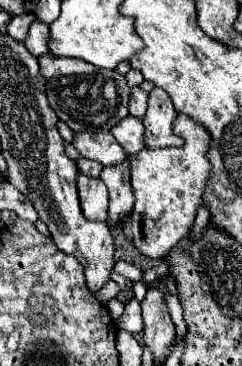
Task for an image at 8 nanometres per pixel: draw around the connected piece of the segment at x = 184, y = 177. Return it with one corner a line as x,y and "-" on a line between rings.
182,113
176,123
180,127
180,137
184,139
182,147
144,149
134,157
134,161
130,161
130,183
136,197
136,205
130,215
132,245
140,255
150,259
166,257
170,249
188,237
202,203
206,173
210,173
210,163
206,161
210,137
206,129

